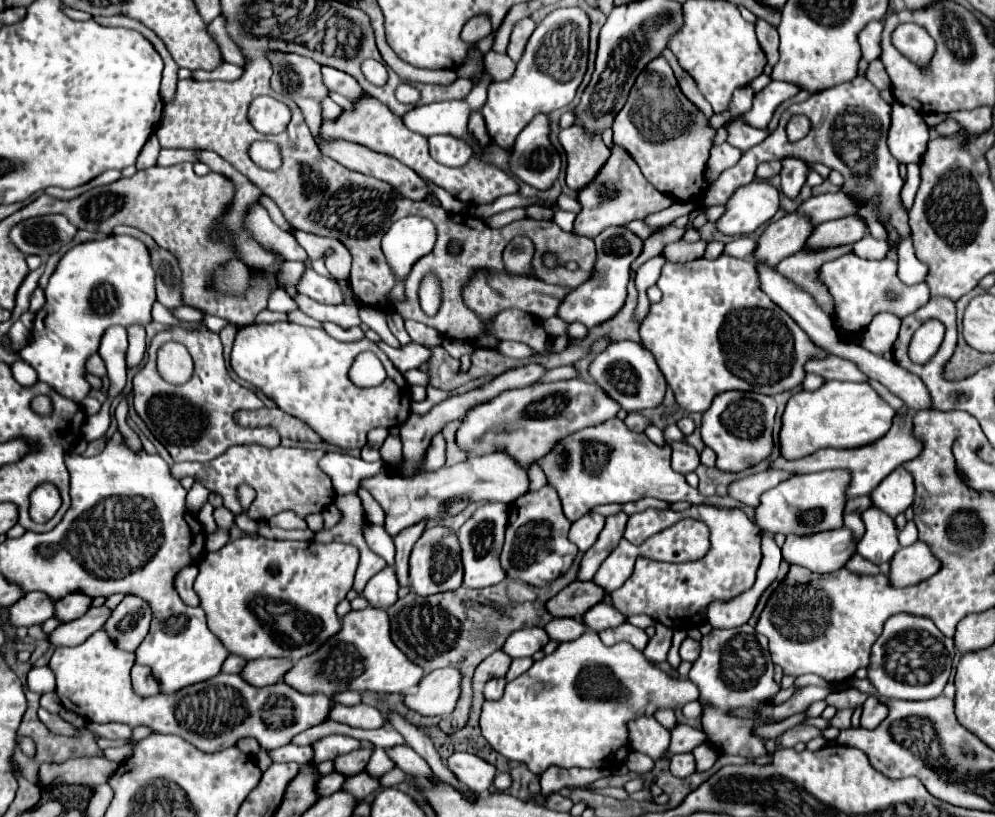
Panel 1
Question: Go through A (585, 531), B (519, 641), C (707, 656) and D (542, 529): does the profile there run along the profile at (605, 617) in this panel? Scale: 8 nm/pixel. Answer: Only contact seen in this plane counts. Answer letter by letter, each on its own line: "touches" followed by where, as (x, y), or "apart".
A: apart
B: apart
C: apart
D: apart

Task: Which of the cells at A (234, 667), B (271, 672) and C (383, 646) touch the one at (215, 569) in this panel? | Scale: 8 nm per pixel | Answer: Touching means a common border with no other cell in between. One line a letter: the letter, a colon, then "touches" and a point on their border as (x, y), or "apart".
A: touches (238, 655)
B: touches (271, 656)
C: touches (322, 643)

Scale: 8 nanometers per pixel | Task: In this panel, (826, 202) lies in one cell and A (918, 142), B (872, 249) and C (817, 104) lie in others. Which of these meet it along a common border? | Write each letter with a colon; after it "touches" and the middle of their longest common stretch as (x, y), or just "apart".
A: apart
B: touches (879, 239)
C: touches (864, 204)

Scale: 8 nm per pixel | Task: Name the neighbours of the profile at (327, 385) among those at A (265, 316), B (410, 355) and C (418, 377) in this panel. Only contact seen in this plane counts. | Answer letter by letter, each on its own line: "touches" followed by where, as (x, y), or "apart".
A: touches (269, 323)
B: touches (388, 358)
C: touches (405, 380)

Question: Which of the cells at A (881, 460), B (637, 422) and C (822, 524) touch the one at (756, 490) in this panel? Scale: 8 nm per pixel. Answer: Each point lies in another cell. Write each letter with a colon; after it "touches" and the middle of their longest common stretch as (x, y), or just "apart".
A: touches (781, 470)
B: apart
C: touches (770, 489)

